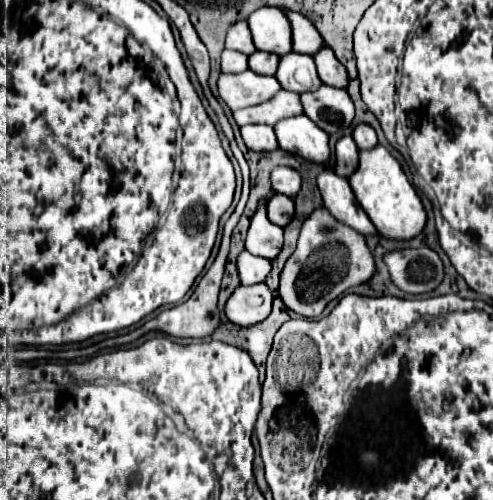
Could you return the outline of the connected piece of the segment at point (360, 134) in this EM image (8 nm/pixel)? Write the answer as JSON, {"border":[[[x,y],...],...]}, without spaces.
{"border":[[[357,123],[355,129],[353,129],[353,139],[357,143],[359,149],[369,149],[371,145],[377,143],[377,135],[375,135],[375,129],[369,127],[369,123]]]}

